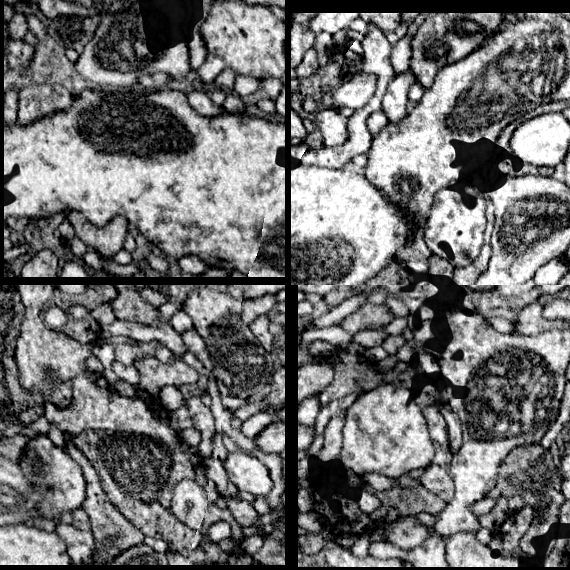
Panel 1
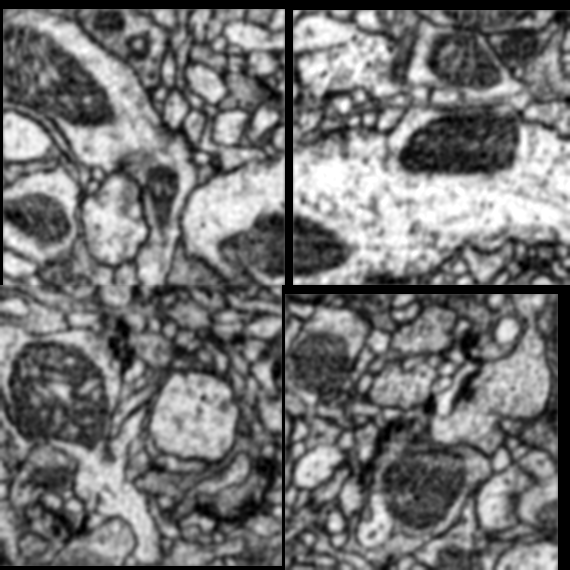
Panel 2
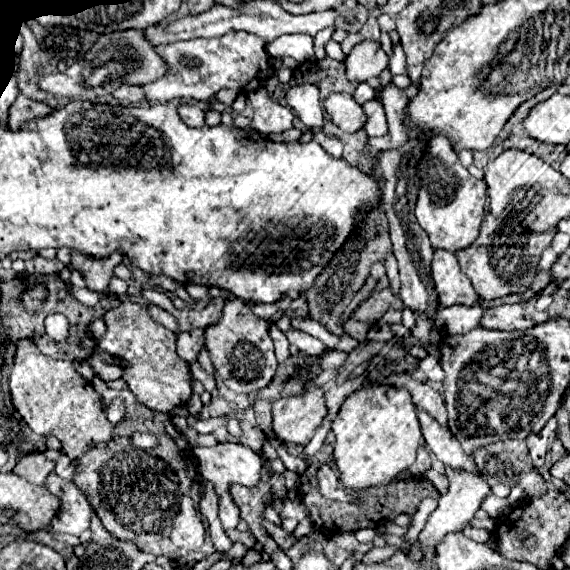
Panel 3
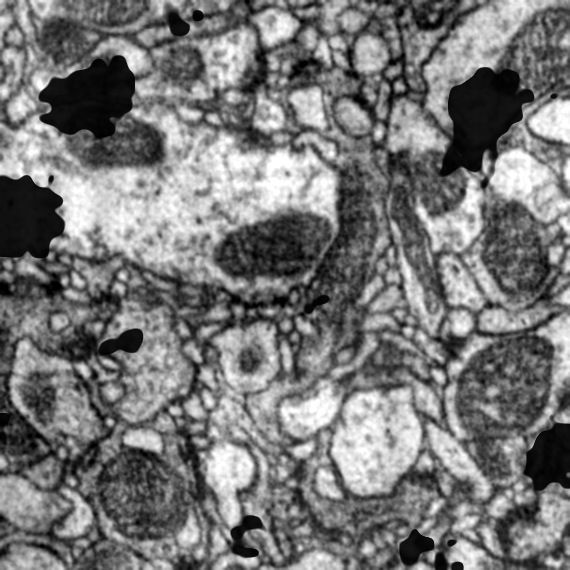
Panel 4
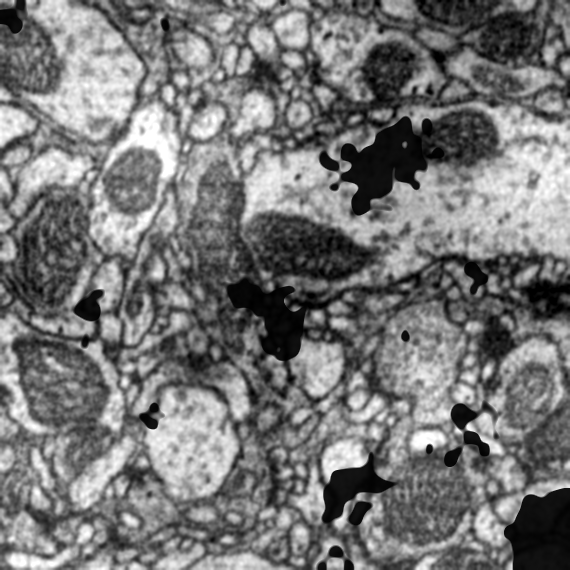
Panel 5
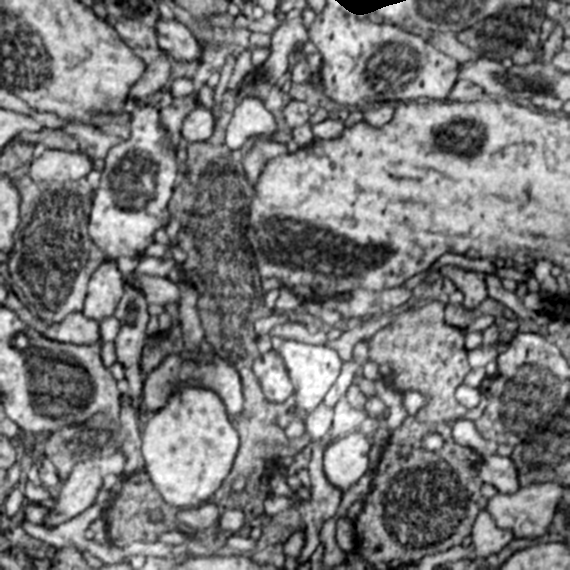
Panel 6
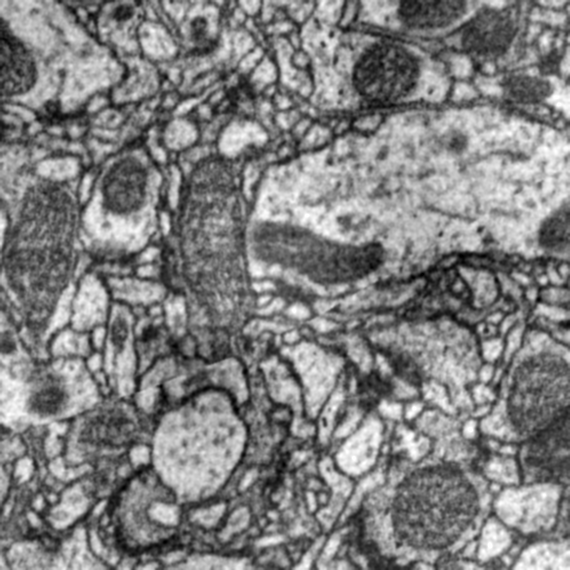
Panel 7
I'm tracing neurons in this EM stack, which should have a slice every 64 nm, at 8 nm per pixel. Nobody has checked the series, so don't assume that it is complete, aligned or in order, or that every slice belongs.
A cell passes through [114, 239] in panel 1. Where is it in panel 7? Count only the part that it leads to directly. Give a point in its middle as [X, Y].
[484, 288]

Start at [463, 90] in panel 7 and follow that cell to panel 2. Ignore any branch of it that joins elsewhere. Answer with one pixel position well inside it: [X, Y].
[441, 99]

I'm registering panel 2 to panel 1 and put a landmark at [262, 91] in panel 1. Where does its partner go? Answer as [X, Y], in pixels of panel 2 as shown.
[326, 110]

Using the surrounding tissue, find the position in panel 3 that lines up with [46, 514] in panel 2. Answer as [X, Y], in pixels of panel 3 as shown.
[514, 509]

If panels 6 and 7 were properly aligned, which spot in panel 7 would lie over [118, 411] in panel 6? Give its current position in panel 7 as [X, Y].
[129, 406]

